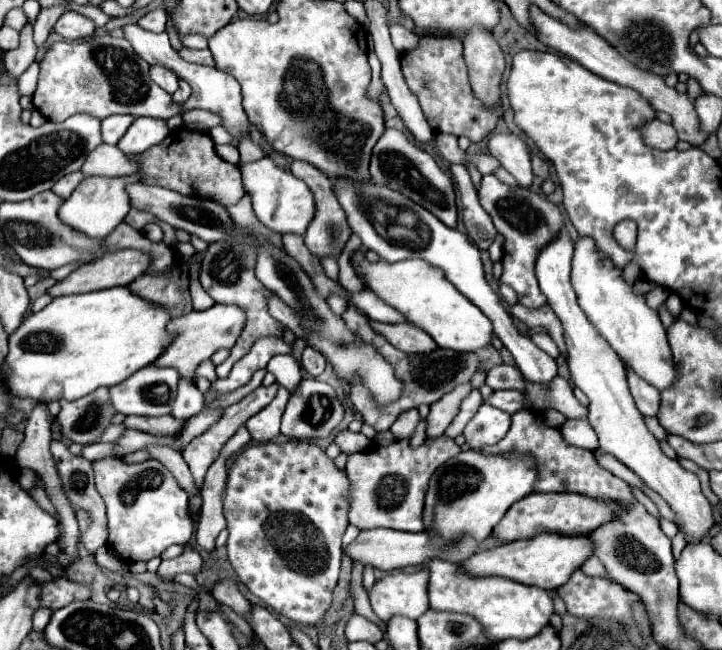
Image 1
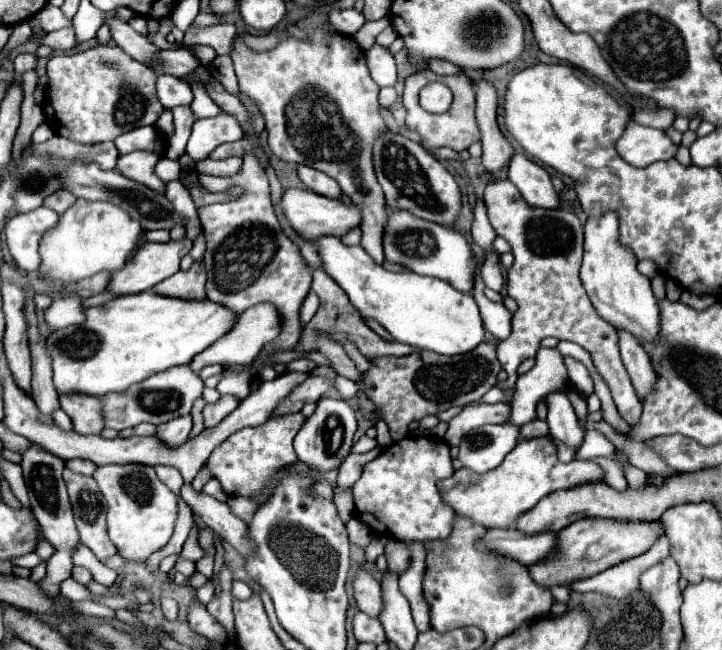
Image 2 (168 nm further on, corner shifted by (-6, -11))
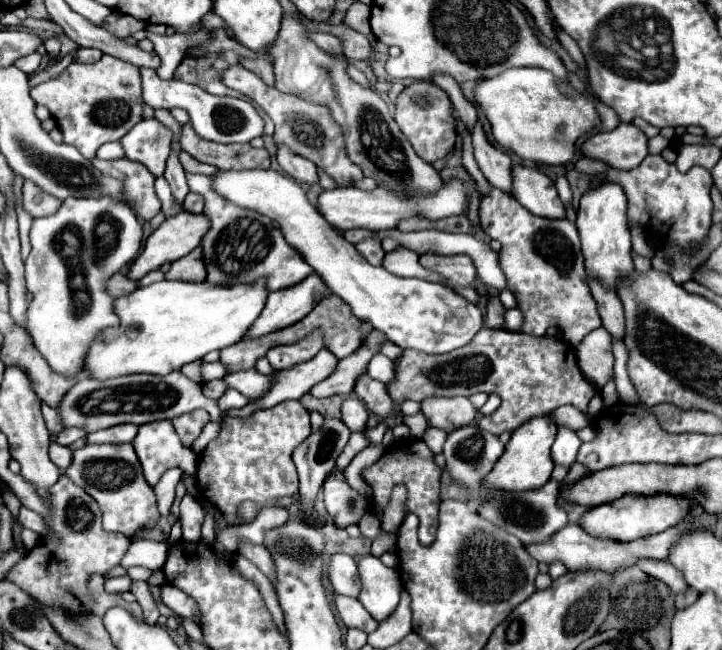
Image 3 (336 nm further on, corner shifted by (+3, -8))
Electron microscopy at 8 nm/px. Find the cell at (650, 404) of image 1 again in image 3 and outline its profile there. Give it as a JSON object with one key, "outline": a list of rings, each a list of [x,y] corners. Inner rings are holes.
{"outline":[[[590,278],[588,280],[592,296],[598,304],[598,312],[602,318],[602,326],[616,338],[624,338],[624,312],[622,312],[622,302],[616,294],[616,290],[602,286],[598,280]]]}

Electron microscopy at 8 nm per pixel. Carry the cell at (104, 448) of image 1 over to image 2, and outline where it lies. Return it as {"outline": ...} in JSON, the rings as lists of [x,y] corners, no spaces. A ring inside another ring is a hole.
{"outline":[[[69,459],[67,461],[67,467],[75,473],[83,473],[83,475],[93,475],[95,473],[95,463],[87,461],[87,459]]]}

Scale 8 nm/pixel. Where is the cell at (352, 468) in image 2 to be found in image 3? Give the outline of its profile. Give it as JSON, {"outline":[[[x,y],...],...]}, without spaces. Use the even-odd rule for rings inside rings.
{"outline":[[[342,472],[330,476],[322,488],[326,510],[338,528],[358,524],[358,520],[368,512],[368,500],[344,482]]]}

